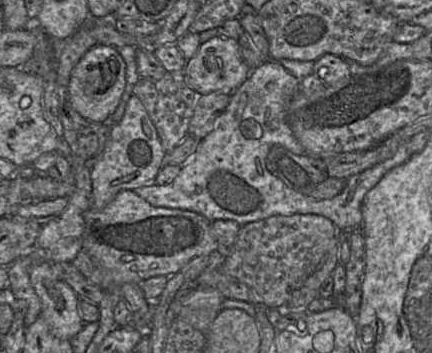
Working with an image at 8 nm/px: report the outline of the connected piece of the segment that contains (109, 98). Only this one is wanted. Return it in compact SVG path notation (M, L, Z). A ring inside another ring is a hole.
M104 44L92 47L71 74L70 102L74 109L89 121L107 122L124 94L126 69L126 62L117 48Z

